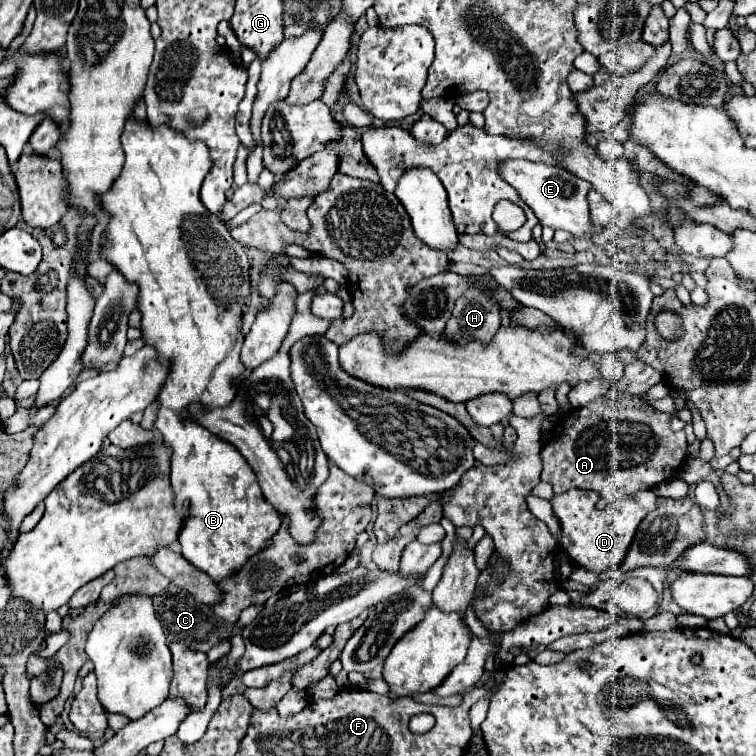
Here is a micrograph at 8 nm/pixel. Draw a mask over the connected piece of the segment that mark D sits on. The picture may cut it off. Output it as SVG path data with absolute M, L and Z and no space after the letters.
M570 489L560 497L554 495L550 503L554 515L560 521L560 533L556 537L556 543L584 569L602 573L612 571L622 563L628 545L636 533L636 527L648 513L652 513L652 509L656 509L658 495L652 489L639 491L618 503L608 505L608 509L598 509L596 507L598 499L600 499L598 493L586 489Z

